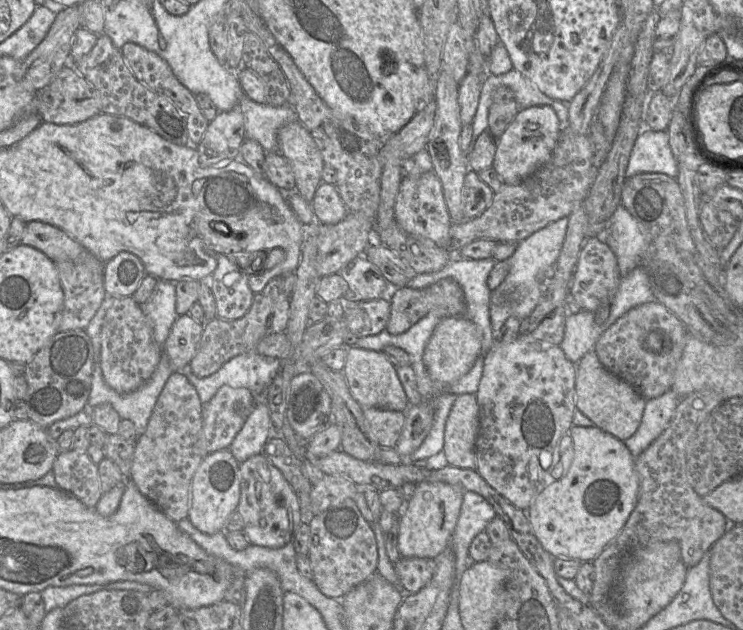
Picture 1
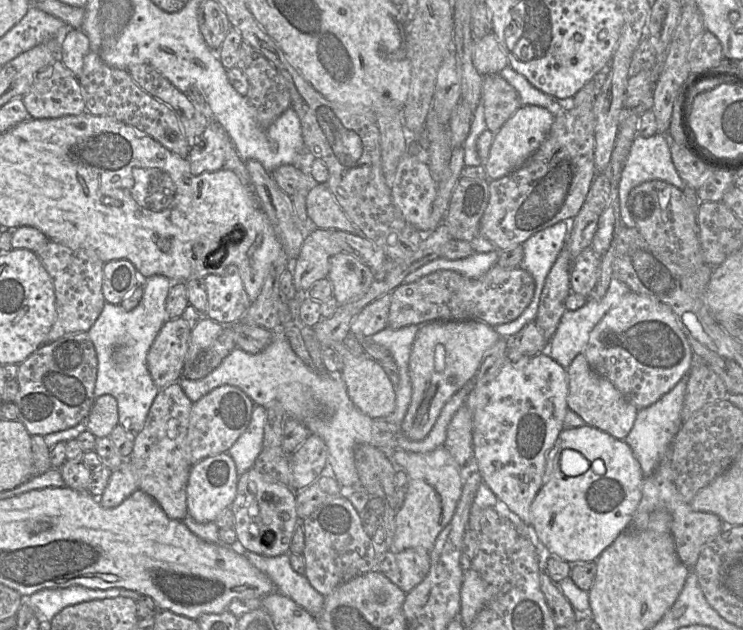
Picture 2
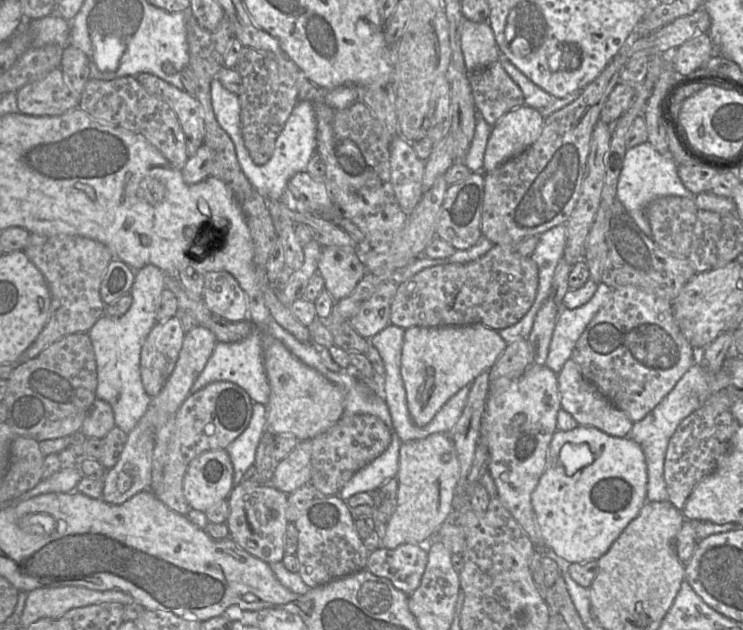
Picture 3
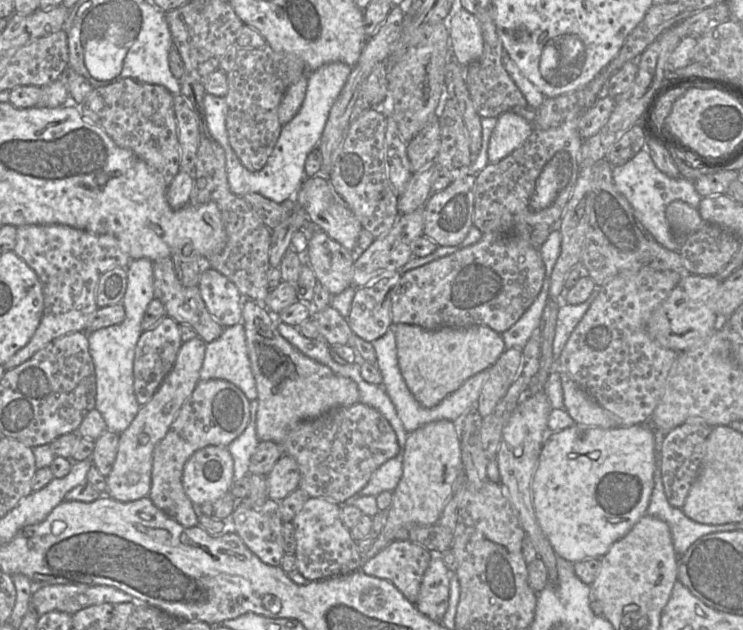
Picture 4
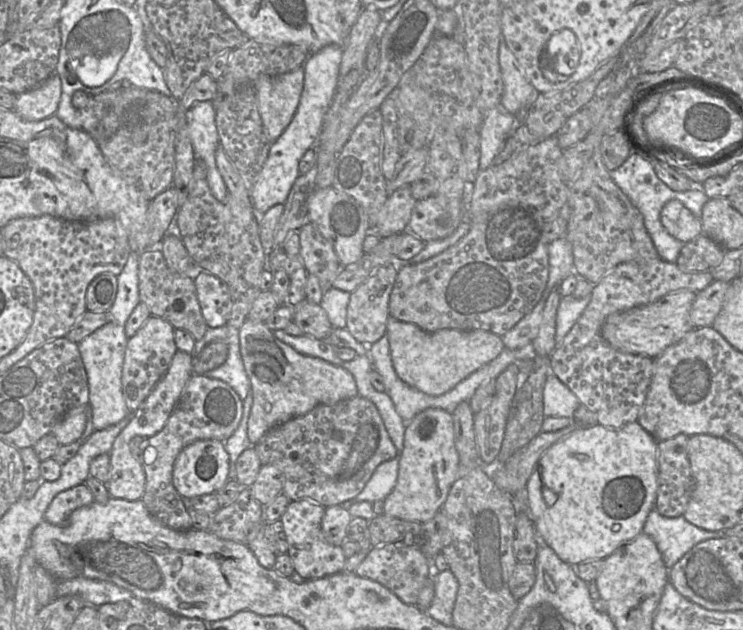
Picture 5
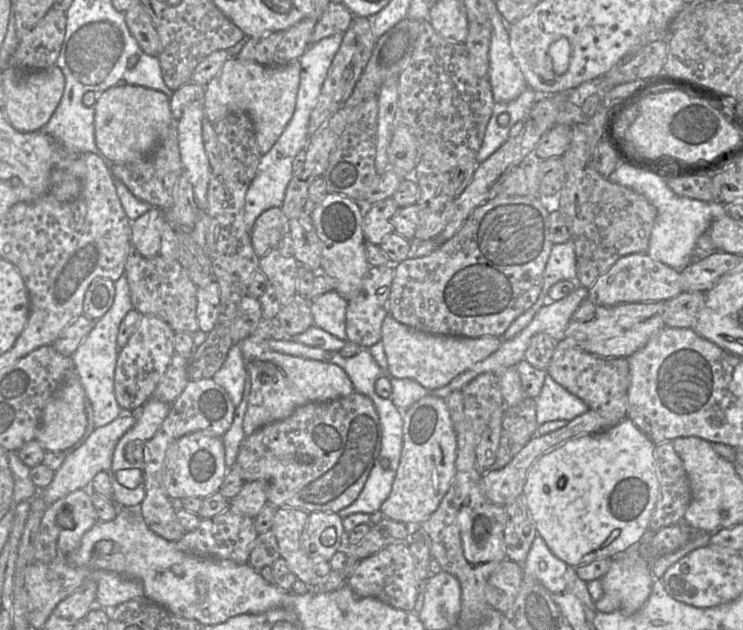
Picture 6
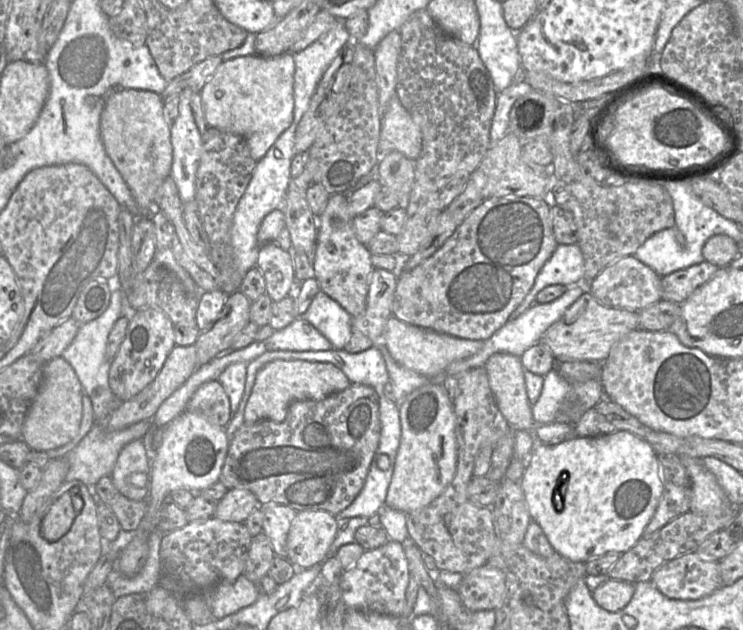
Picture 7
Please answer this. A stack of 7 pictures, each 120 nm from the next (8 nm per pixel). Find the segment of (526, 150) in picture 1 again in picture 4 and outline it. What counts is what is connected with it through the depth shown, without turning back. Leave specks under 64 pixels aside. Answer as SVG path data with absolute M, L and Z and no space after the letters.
M512 111L498 117L489 146L489 163L497 163L518 149L533 132L533 124Z

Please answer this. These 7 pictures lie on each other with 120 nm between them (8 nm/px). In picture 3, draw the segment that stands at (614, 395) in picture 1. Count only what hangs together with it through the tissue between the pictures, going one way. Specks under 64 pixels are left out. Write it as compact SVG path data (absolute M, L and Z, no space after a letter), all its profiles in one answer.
M570 358L566 361L558 373L557 380L561 408L568 412L580 426L592 426L615 437L629 436L634 422L583 377L580 367L574 360Z

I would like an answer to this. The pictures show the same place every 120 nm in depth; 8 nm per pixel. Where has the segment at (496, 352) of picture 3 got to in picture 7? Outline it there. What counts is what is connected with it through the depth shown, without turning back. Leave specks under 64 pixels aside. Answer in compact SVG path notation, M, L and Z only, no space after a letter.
M393 315L388 319L382 342L391 357L401 366L423 376L433 377L454 361L476 354L483 346L482 340L468 340L413 326L398 320Z

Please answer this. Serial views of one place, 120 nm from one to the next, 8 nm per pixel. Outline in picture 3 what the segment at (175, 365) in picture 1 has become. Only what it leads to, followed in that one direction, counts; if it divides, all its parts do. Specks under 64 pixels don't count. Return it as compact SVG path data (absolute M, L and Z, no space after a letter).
M179 316L158 322L143 343L140 355L141 379L146 393L157 396L177 363L186 332Z

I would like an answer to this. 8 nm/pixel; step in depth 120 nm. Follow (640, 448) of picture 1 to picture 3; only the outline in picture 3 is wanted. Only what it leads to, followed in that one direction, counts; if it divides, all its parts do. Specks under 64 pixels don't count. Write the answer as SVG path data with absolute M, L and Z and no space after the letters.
M696 362L677 382L673 390L643 419L634 422L629 437L643 450L647 466L647 501L666 501L668 493L664 479L664 461L668 442L680 422L705 404L709 397L710 373Z

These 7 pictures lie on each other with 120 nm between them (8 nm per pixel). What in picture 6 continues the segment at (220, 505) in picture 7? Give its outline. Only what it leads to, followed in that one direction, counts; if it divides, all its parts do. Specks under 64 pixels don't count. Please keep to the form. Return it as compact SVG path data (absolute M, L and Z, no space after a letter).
M246 481L240 492L229 500L228 509L255 518L267 503L267 491L265 481Z

